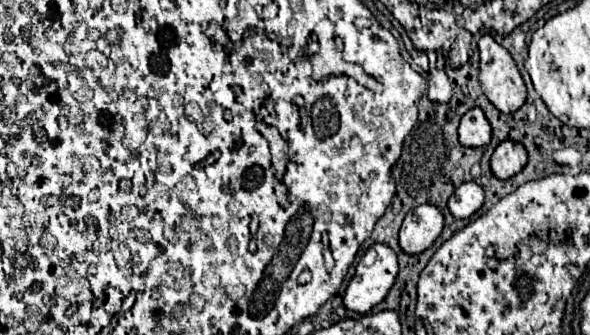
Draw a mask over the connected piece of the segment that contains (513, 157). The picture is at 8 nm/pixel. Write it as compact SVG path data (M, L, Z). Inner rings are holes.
M504 140L498 144L498 148L492 154L490 166L496 178L506 180L518 174L528 162L528 152L520 142L514 140Z

